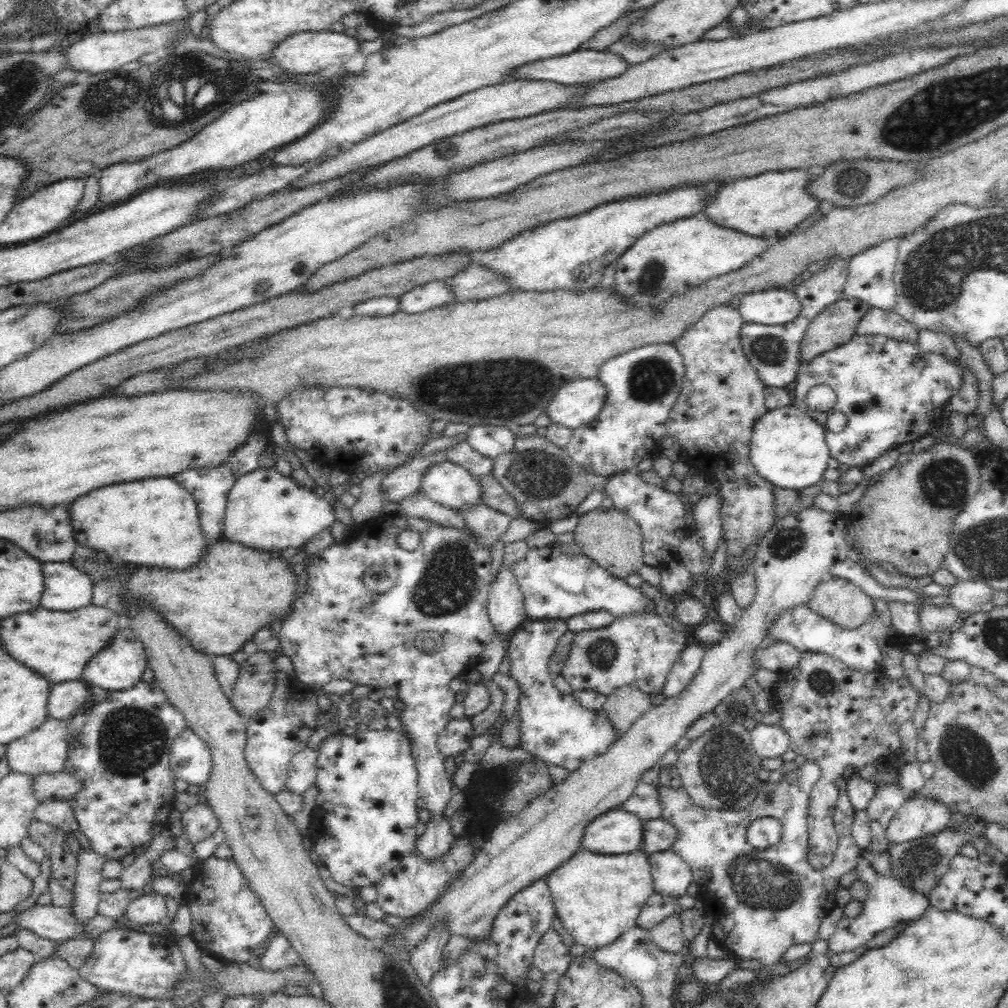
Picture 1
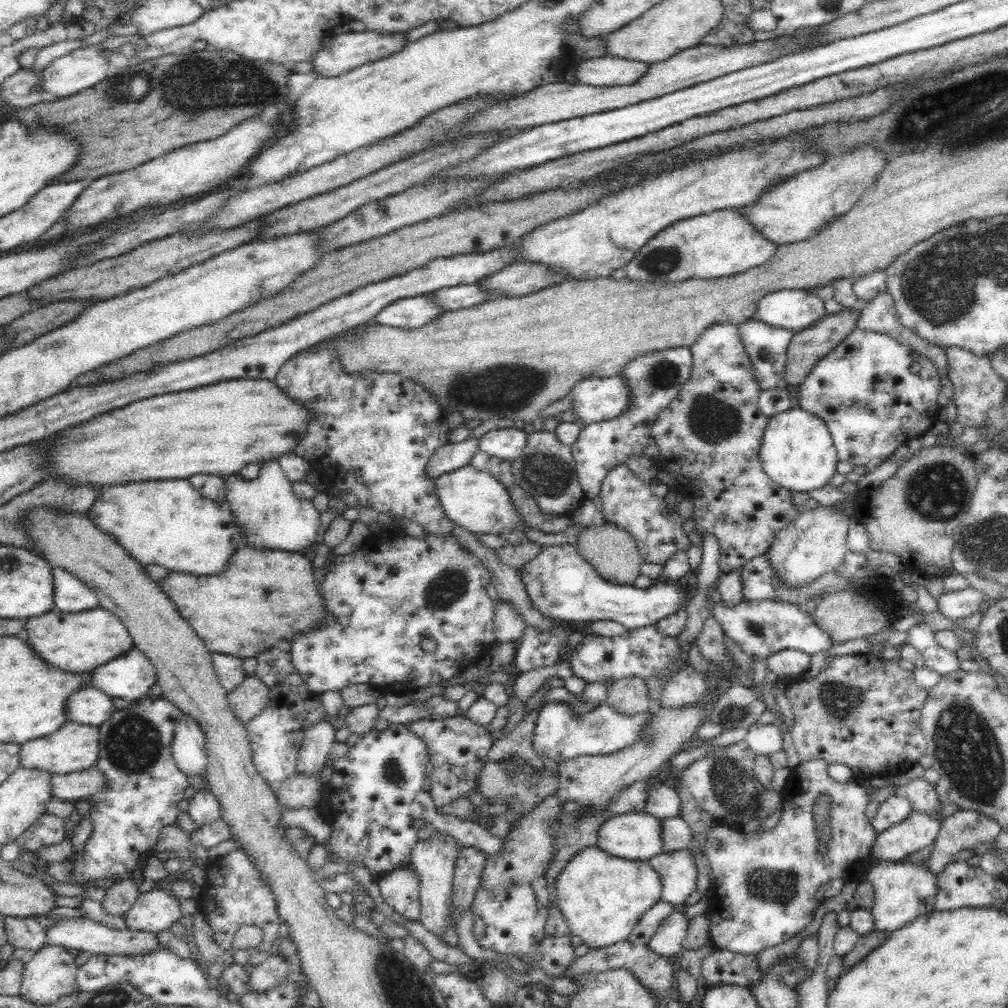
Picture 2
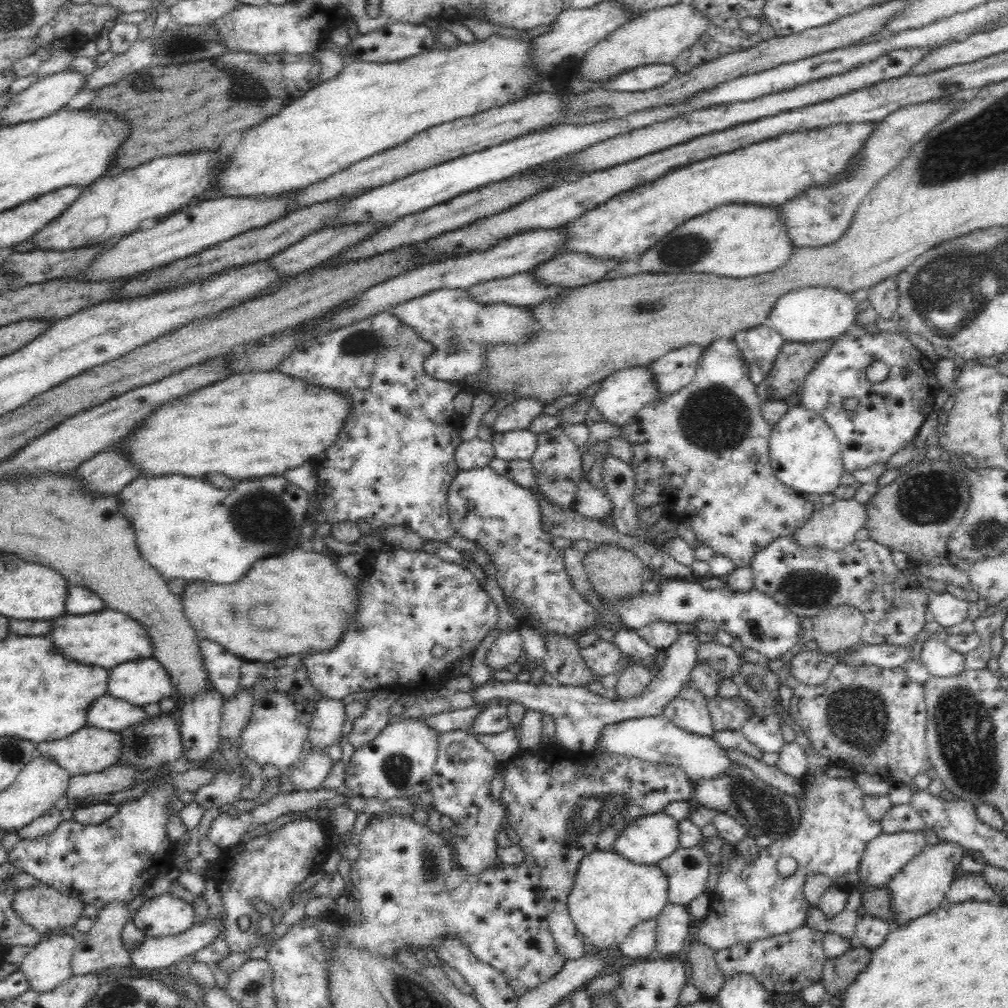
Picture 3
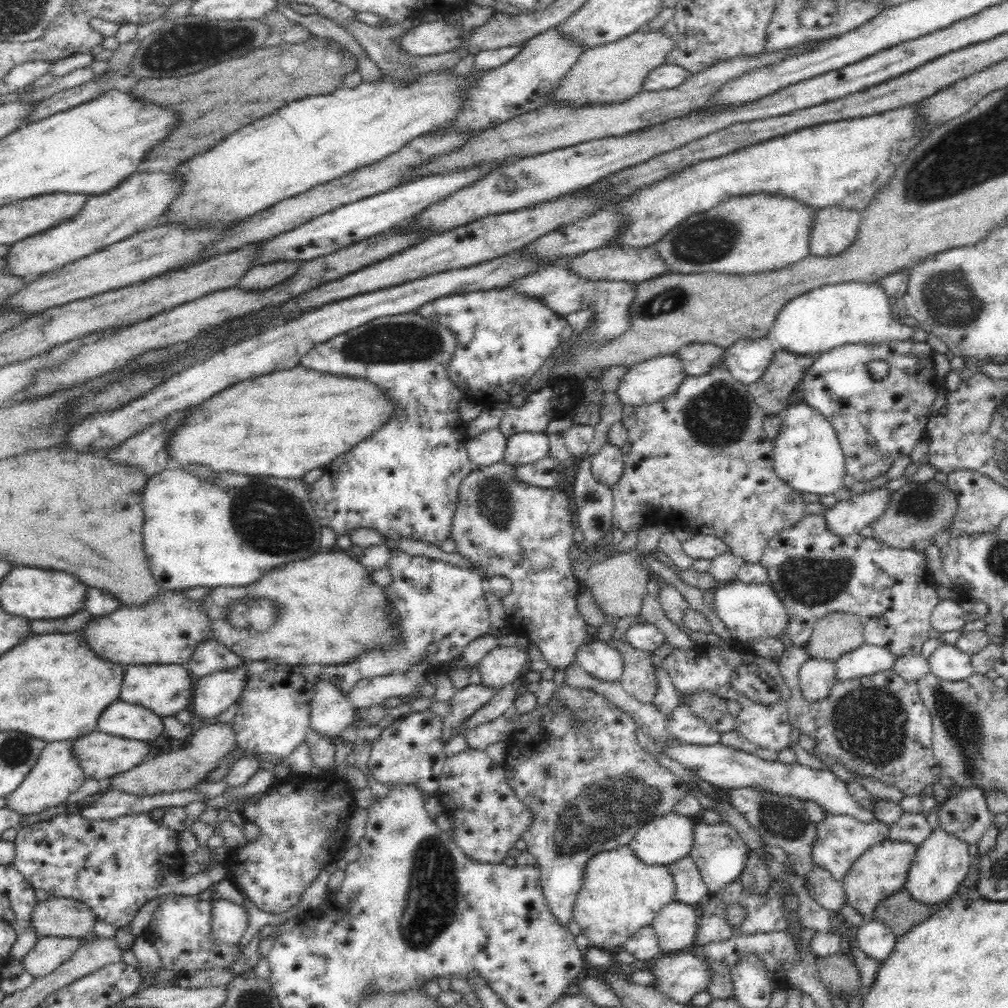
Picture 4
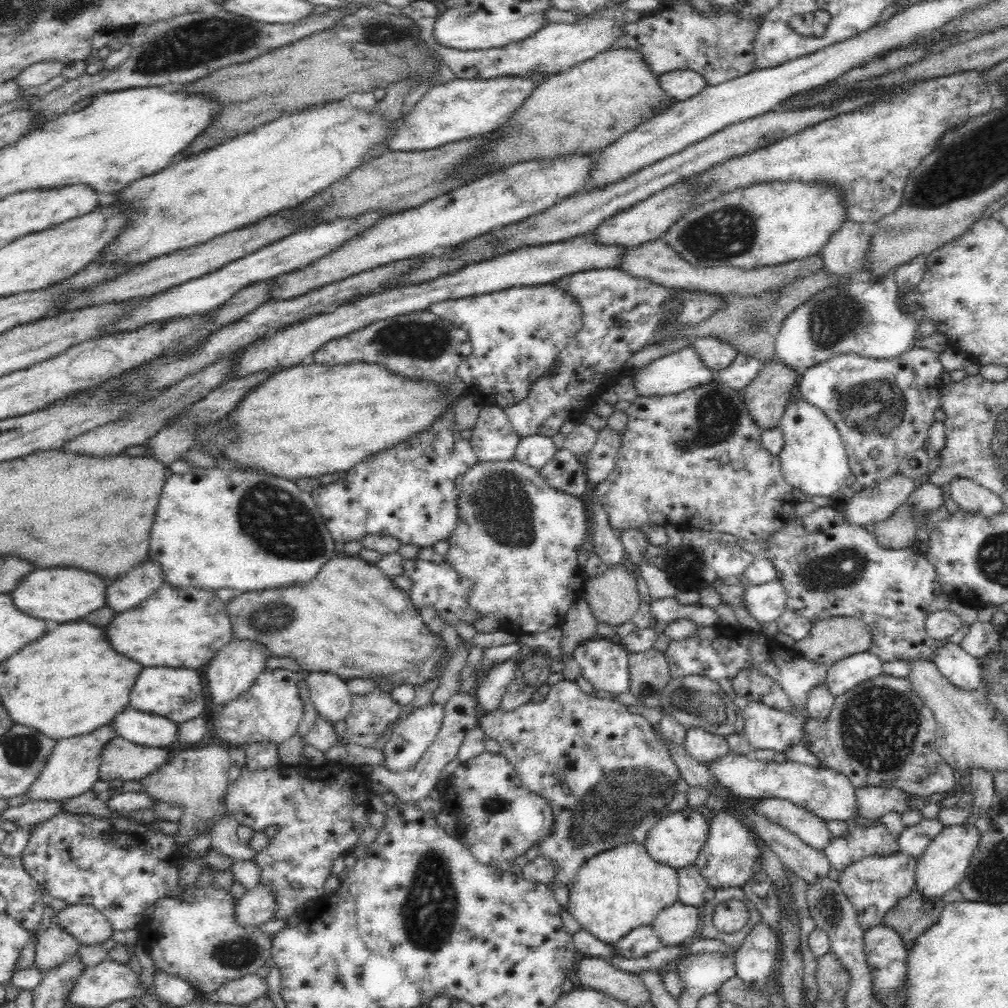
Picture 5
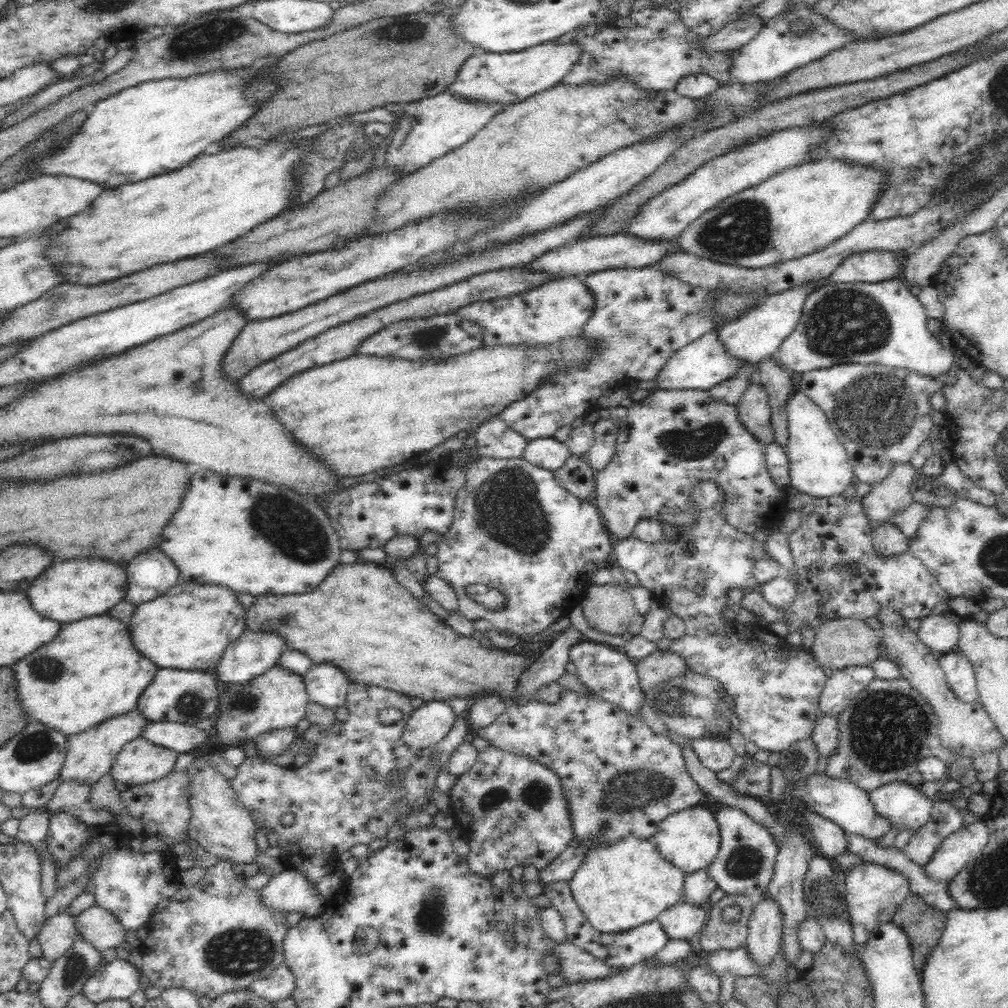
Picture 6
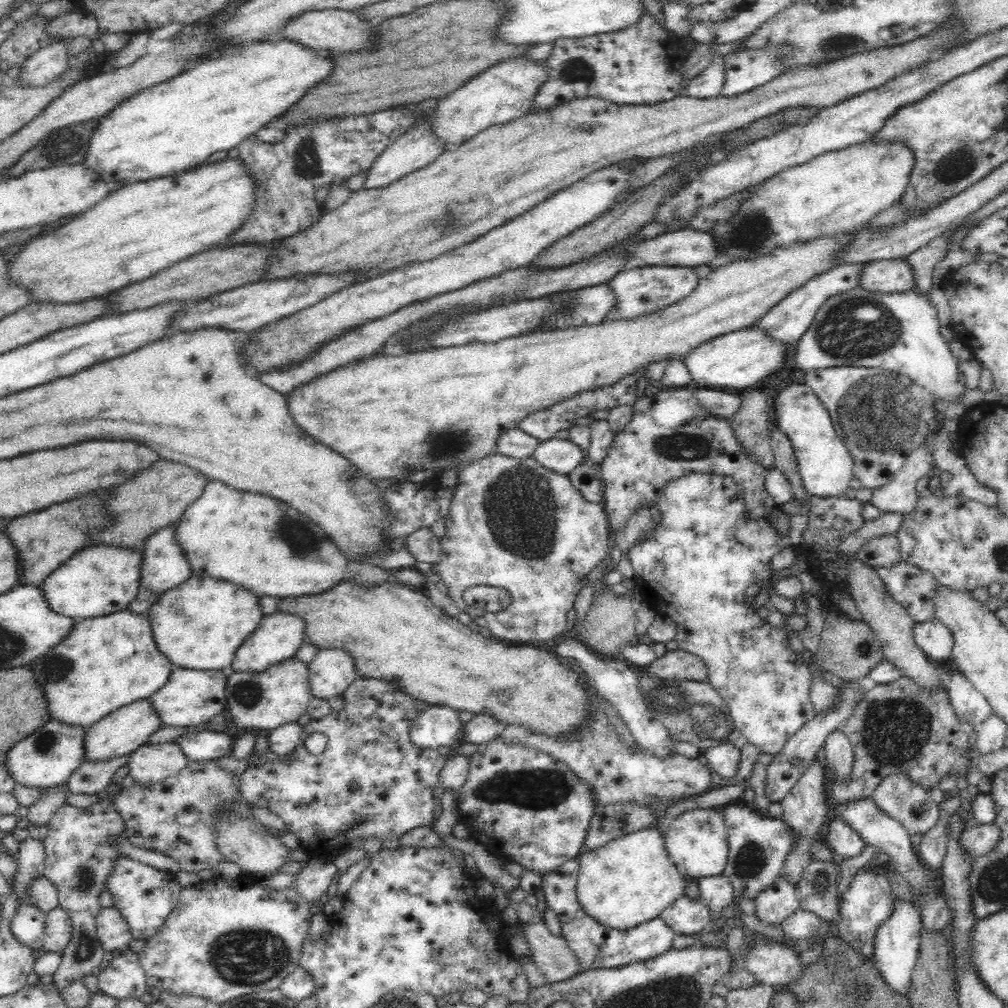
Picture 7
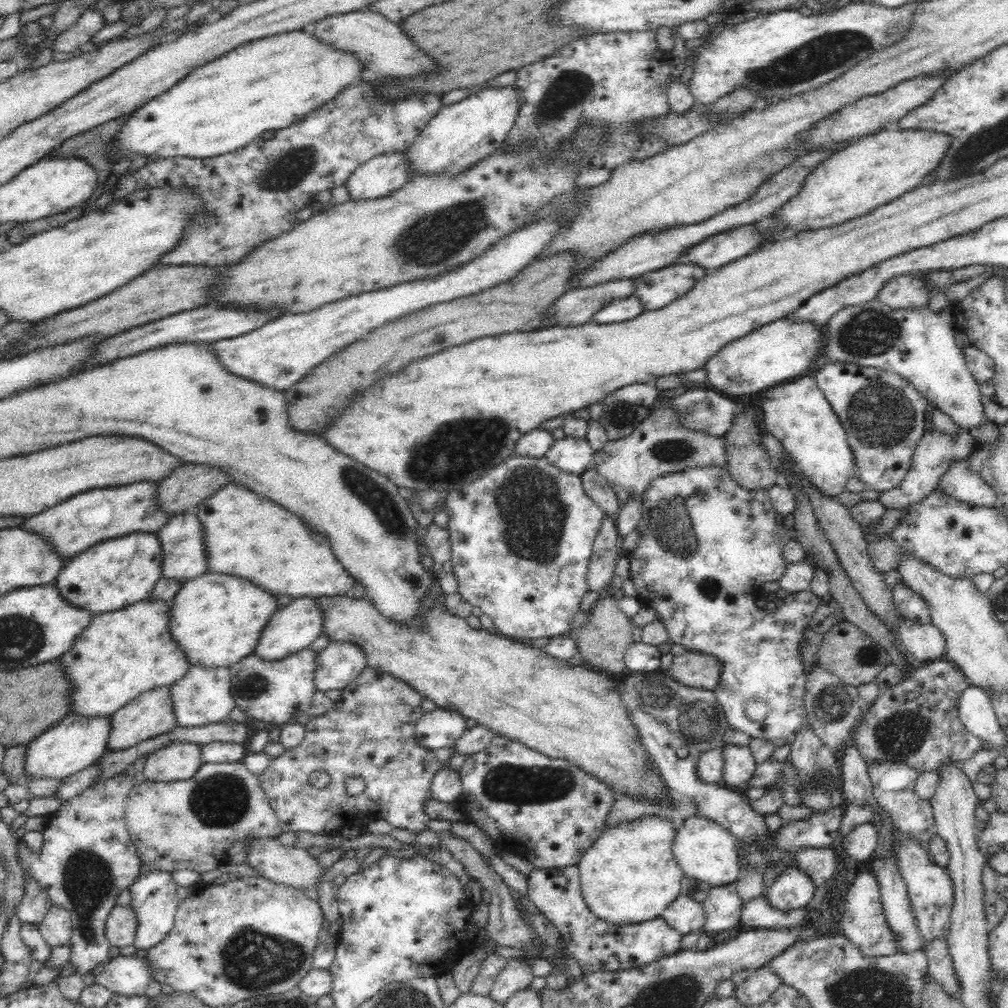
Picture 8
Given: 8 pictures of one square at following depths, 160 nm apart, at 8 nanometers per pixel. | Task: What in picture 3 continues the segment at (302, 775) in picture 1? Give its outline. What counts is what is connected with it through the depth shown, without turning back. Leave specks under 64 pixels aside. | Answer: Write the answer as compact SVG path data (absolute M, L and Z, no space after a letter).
M340 699L320 700L307 735L312 745L310 752L328 752L330 747L338 744L345 719L344 706Z

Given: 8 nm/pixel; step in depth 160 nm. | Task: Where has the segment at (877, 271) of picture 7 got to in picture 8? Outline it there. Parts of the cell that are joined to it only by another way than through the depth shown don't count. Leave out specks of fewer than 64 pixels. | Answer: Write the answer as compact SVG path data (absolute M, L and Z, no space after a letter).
M902 274L893 276L880 288L877 300L890 308L916 308L928 305L931 295L923 278Z

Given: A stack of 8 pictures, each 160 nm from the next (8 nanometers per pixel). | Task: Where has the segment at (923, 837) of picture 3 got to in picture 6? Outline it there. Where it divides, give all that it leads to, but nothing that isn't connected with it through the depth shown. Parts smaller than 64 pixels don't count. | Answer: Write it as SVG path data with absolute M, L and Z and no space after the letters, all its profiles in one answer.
M862 862L851 868L846 876L842 876L846 887L846 902L853 928L854 942L859 946L861 954L864 952L864 944L871 933L880 926L890 922L903 900L910 895L911 888L907 876L898 872L895 868L888 868L875 862Z

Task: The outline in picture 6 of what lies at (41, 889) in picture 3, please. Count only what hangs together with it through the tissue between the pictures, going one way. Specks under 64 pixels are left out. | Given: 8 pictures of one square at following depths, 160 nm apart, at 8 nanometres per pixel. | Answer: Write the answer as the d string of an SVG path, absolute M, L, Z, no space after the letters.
M96 904L72 915L72 920L79 936L96 950L103 951L124 943L125 928L112 913Z

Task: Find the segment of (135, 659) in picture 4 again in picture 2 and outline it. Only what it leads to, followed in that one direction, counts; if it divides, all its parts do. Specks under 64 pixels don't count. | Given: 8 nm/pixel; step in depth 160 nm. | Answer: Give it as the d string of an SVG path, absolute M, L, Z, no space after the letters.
M100 606L88 612L62 612L54 608L40 616L24 619L24 635L24 641L46 664L77 675L90 673L135 645L124 623Z

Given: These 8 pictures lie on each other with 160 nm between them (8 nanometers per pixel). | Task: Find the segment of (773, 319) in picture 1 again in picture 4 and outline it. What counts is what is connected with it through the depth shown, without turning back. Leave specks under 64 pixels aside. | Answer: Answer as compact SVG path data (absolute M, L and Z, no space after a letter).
M878 282L826 284L796 296L780 308L767 336L775 338L783 350L812 357L848 342L878 344L886 340L908 340L916 327L900 323L890 312L891 302Z

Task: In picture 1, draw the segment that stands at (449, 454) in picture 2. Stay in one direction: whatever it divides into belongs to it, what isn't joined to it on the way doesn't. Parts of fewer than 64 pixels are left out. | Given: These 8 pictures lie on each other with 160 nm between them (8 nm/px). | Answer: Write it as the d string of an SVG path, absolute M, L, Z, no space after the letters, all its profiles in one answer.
M444 451L412 459L396 470L389 471L380 480L381 498L398 504L404 498L419 492L424 470L434 462L442 462L442 460L446 460Z

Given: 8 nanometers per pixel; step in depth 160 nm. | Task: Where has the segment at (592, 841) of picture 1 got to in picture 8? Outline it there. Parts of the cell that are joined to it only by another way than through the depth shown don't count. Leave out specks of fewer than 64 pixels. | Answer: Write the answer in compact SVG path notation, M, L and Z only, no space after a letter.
M694 814L684 820L678 828L672 844L675 861L681 866L685 876L706 882L710 886L724 886L738 878L737 839L721 824L705 816Z

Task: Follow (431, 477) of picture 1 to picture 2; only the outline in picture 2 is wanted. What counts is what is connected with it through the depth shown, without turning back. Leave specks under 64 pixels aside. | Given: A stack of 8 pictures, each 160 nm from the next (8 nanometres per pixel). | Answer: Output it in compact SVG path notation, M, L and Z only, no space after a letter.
M466 465L452 472L444 472L434 479L434 488L441 508L446 516L456 524L476 534L499 534L505 536L510 544L520 544L527 540L526 533L520 529L525 522L520 519L509 498L504 484L486 471Z

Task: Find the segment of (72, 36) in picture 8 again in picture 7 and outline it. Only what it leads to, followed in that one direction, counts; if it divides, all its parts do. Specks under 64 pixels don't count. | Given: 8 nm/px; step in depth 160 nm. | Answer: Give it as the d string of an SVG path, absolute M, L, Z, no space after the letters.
M56 41L47 47L40 48L39 51L33 52L20 66L16 83L22 85L22 87L26 85L41 87L52 83L70 66L66 60L68 57L68 46L69 42Z

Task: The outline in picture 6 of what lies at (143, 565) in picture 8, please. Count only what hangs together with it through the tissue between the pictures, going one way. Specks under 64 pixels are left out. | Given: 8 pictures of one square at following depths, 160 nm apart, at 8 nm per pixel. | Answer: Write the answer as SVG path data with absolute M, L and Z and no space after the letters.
M82 558L54 562L52 568L46 568L36 580L32 580L30 588L25 593L36 613L63 625L86 617L104 615L123 599L124 592L126 592L124 565L100 558L98 560Z

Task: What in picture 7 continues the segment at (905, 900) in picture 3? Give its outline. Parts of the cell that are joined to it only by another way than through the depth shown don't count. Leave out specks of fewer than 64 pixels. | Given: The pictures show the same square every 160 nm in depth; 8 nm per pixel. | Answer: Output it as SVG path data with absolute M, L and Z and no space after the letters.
M979 824L963 830L959 846L974 860L976 857L990 853L996 847L999 835L998 825Z

